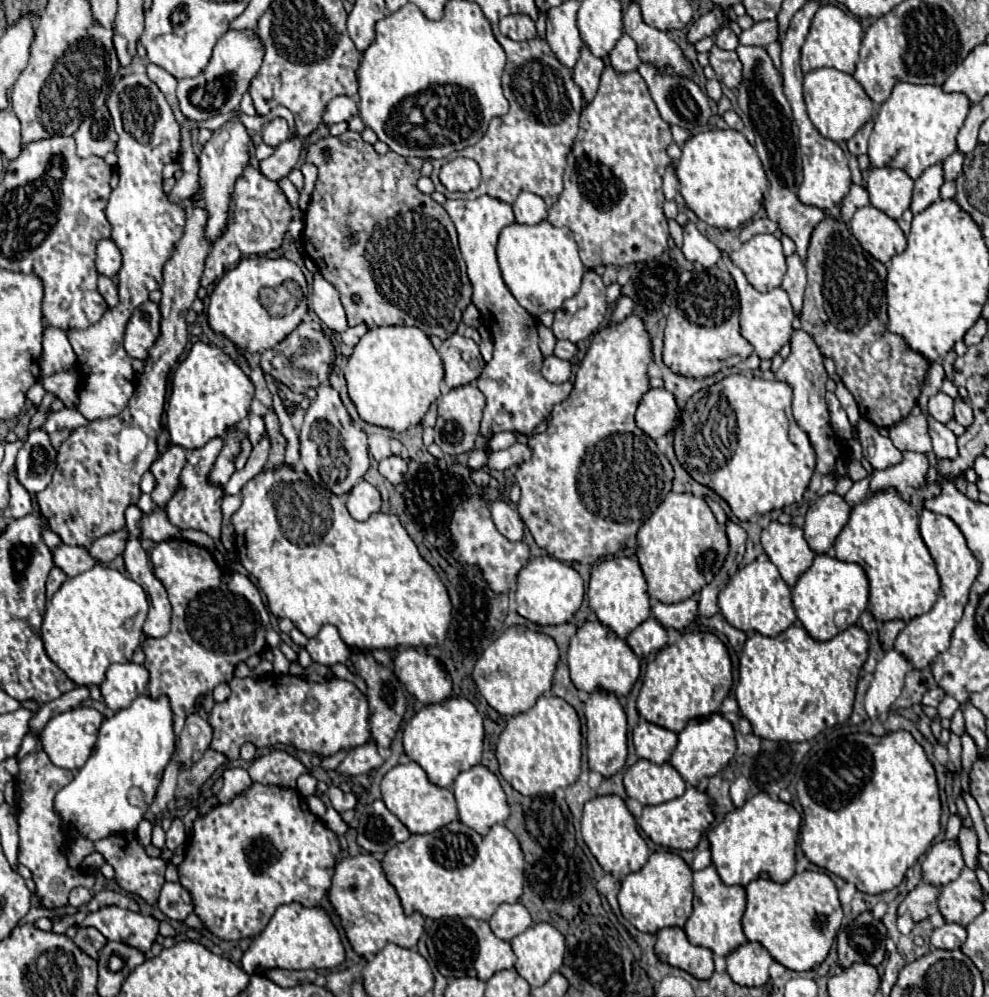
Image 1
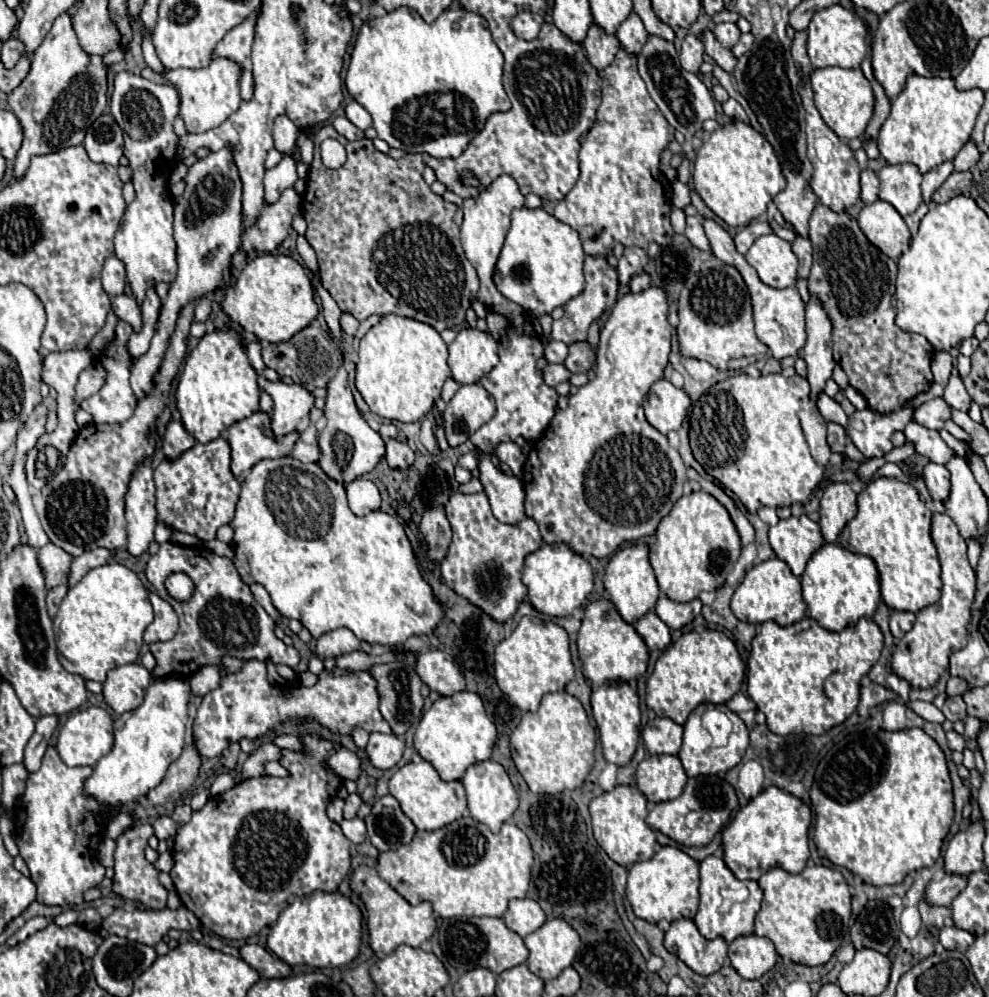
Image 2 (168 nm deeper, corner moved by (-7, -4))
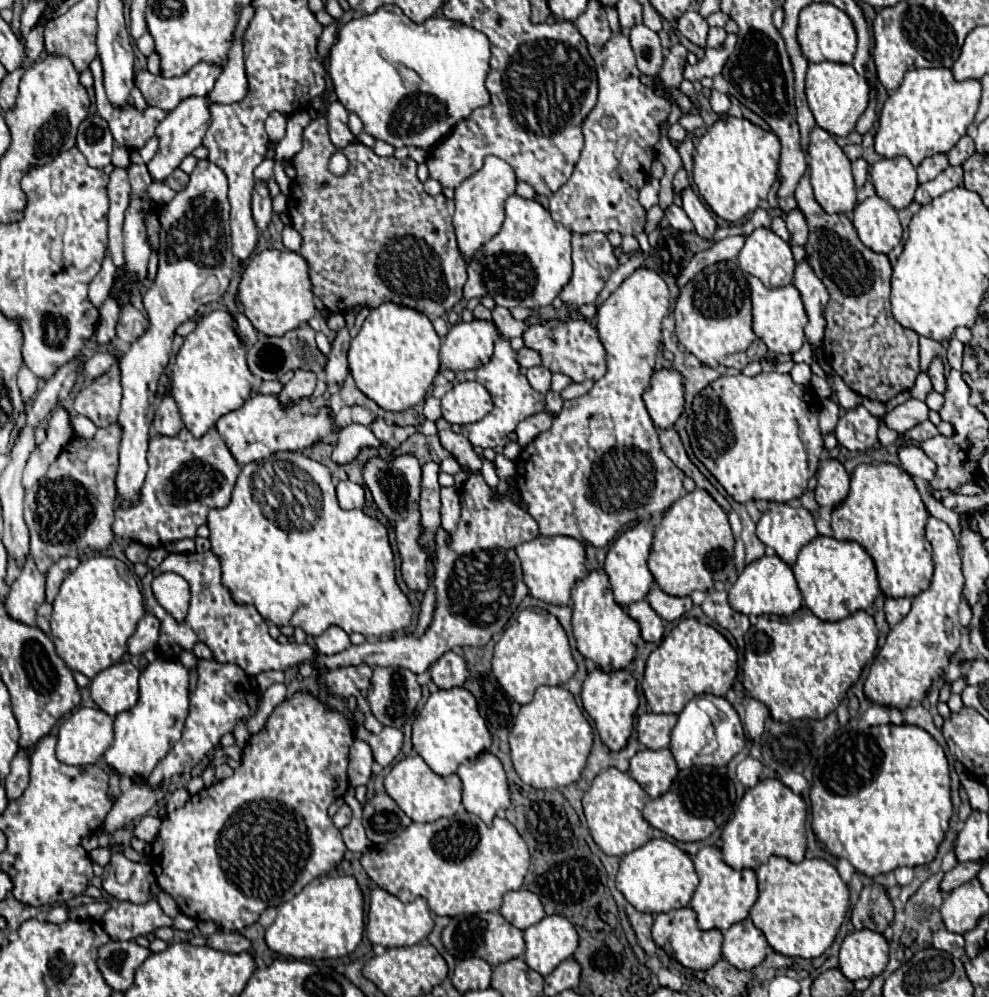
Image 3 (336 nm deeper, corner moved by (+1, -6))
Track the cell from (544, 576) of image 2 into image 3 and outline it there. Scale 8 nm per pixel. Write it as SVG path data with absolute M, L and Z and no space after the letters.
M538 536L532 542L524 542L516 546L516 554L522 562L524 584L530 590L532 598L554 606L568 606L570 604L570 590L572 586L586 576L584 568L584 544L568 538L568 536Z

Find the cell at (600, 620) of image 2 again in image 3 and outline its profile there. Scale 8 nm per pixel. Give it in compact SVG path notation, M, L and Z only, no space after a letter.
M592 572L578 580L572 588L572 634L578 652L594 662L602 672L616 672L630 666L636 654L636 644L640 640L638 624L628 616L626 608L614 602L608 576L604 572Z

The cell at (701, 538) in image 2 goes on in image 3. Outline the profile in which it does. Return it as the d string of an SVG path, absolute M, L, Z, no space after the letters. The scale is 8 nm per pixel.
M696 488L694 492L676 500L654 528L648 570L652 572L656 584L670 596L690 596L694 590L706 592L714 588L716 578L724 578L726 568L732 568L732 564L734 564L734 536L728 524L728 516L706 490Z

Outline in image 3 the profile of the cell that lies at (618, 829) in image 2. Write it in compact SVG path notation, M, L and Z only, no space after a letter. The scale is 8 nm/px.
M608 768L594 778L590 790L582 798L582 804L584 804L584 814L586 814L590 834L596 842L596 846L604 854L622 858L622 856L626 856L626 852L632 852L634 848L640 848L642 844L646 844L648 828L650 828L650 824L642 818L642 808L644 808L646 800L648 800L648 796L630 778L628 772Z

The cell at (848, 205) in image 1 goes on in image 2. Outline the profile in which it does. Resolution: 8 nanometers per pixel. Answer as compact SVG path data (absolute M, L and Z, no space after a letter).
M862 170L860 174L860 184L862 184L862 202L864 204L872 204L878 200L878 186L880 186L880 180L878 176L872 172L872 170Z

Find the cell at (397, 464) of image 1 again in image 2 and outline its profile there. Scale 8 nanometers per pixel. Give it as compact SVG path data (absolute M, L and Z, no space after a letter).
M390 438L386 442L386 460L392 468L410 468L414 462L414 450L408 446L408 442Z

